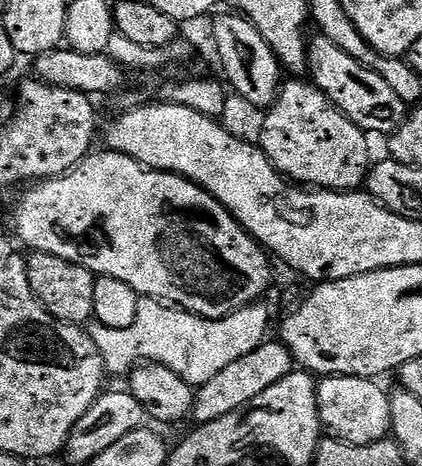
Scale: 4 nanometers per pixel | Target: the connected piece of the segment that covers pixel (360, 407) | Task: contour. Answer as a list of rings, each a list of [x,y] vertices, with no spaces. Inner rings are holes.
[[[334,375],[319,380],[316,388],[316,404],[320,410],[321,428],[331,438],[342,443],[350,443],[354,447],[377,443],[380,439],[389,438],[392,429],[392,405],[389,392],[379,387],[376,379],[359,379],[353,375]]]

